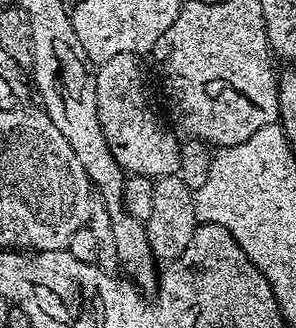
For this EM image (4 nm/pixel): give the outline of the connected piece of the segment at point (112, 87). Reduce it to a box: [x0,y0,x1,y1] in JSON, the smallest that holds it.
[96,54,180,178]

